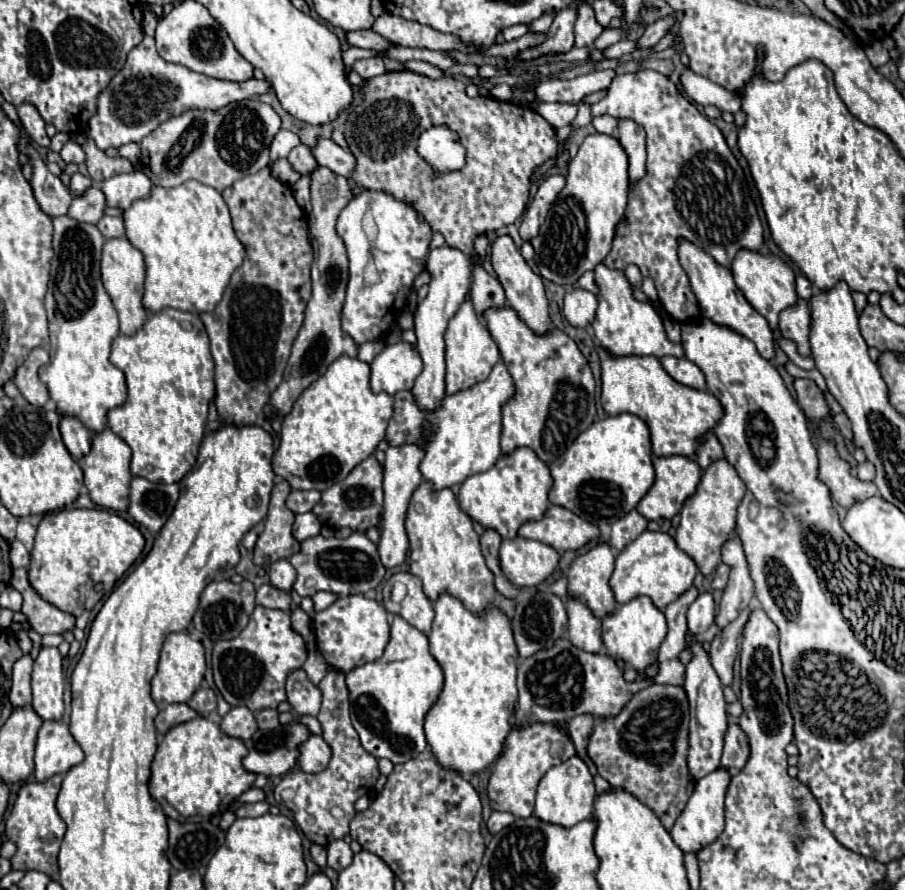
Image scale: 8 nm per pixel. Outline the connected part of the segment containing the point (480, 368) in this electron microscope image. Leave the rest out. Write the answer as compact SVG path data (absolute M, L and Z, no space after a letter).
M466 300L452 316L446 328L444 342L446 342L446 392L448 394L456 394L488 378L492 366L500 360L500 350L492 340L488 328L478 320L472 300Z

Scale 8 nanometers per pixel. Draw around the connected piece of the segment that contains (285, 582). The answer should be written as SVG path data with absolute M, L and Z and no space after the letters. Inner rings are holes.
M276 560L270 564L268 576L272 586L280 590L292 590L292 582L296 580L296 570L292 570L292 564L288 560Z

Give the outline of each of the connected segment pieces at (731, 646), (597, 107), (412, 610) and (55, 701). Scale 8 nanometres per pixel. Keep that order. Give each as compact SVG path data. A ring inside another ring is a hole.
M744 610L734 622L730 622L726 628L722 628L710 644L712 666L724 686L730 686L734 680L732 666L734 666L734 660L738 654L738 634L742 632L742 628L746 624L748 614L750 614L750 610Z
M638 70L630 74L620 74L612 80L606 90L606 96L592 104L592 116L612 116L612 118L629 118L642 124L648 136L648 162L646 162L646 176L630 182L628 188L628 206L622 220L616 226L614 242L604 258L608 268L624 270L628 264L636 264L642 276L654 280L660 304L664 310L678 322L692 320L700 314L698 302L690 288L688 276L678 262L678 238L686 238L706 250L718 264L730 268L738 250L760 250L762 246L762 224L756 212L756 206L750 196L748 182L736 158L732 156L726 140L716 124L712 124L698 108L678 92L678 86L664 74L653 70Z
M410 572L392 574L386 580L382 594L384 594L384 606L386 606L388 612L400 614L414 628L422 630L424 634L430 634L430 626L432 626L432 620L434 620L434 608L432 608L432 602L428 600L428 596L424 594L420 580L414 574L410 574ZM396 582L406 584L406 588L408 588L408 594L400 604L390 600L390 590Z
M42 648L32 670L32 708L42 720L64 718L64 672L58 648Z

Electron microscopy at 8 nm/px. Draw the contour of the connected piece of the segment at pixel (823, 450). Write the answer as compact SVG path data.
M816 430L816 436L818 436L818 478L828 486L832 498L834 498L840 506L850 508L854 502L866 500L866 498L878 494L874 482L862 482L862 480L858 480L858 478L852 474L852 466L838 456L838 450L836 450L836 442L834 442L834 440L820 438L820 432L818 432L818 430Z

